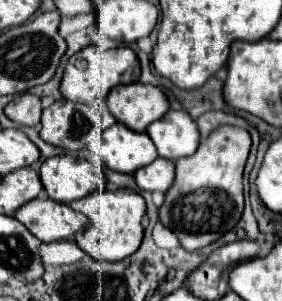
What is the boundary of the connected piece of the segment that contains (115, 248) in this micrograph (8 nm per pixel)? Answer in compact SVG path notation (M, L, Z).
M129 188L113 190L113 192L103 190L103 192L95 192L87 198L75 200L69 206L89 218L89 226L75 234L75 242L91 258L115 262L115 260L131 256L141 246L141 240L143 240L141 220L145 214L145 200L141 198L141 194L137 194Z

